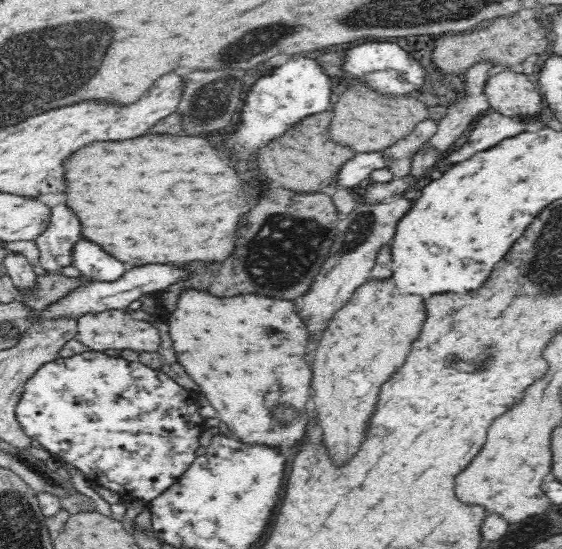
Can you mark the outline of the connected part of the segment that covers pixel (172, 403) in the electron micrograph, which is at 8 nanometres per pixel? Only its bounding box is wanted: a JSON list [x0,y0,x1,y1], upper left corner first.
[16,350,206,502]

